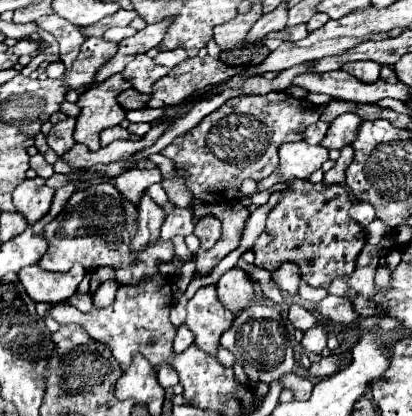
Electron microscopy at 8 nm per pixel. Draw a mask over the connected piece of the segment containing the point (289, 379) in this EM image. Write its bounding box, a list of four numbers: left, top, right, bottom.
[280,372,312,400]

